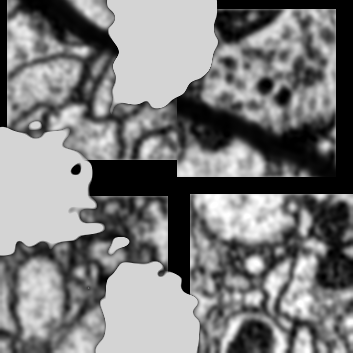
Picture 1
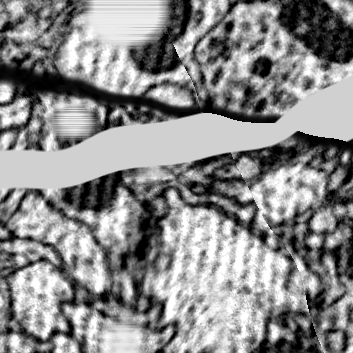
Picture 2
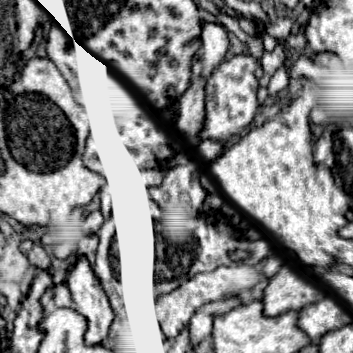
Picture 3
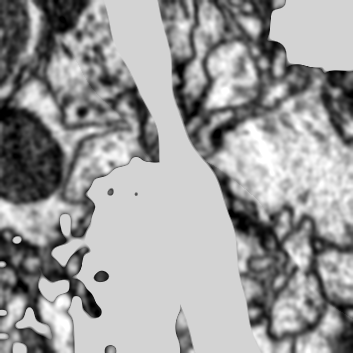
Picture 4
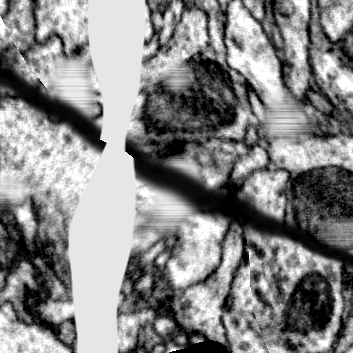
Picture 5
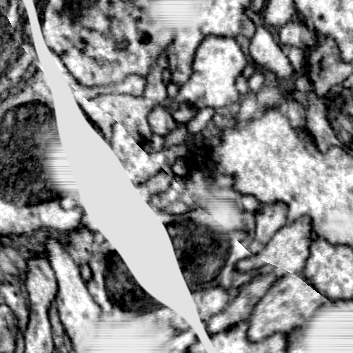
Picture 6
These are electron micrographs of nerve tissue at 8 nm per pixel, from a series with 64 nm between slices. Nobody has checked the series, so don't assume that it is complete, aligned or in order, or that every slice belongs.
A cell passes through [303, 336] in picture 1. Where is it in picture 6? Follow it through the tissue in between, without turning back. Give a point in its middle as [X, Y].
[79, 312]

